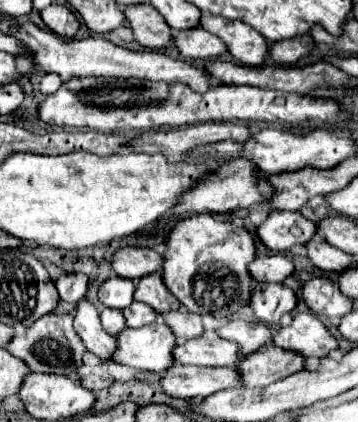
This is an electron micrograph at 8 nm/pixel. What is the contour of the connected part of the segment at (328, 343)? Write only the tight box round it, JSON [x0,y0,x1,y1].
[273,314,339,358]

